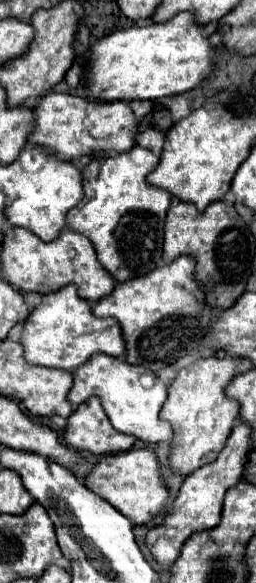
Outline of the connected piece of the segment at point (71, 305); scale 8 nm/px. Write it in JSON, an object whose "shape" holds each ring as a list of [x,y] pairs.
{"shape":[[[73,284],[57,292],[45,294],[41,298],[41,304],[29,312],[27,320],[23,322],[21,346],[23,346],[23,356],[29,364],[63,368],[63,370],[79,368],[85,360],[89,360],[91,354],[97,352],[109,356],[121,356],[125,352],[119,324],[113,318],[109,320],[93,316],[89,302],[77,296],[77,288]]]}

